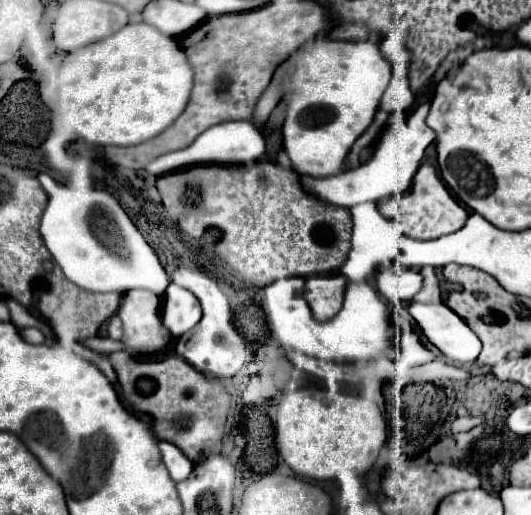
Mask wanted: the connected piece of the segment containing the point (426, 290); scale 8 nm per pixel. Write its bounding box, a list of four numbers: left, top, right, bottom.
[415,271,441,303]

